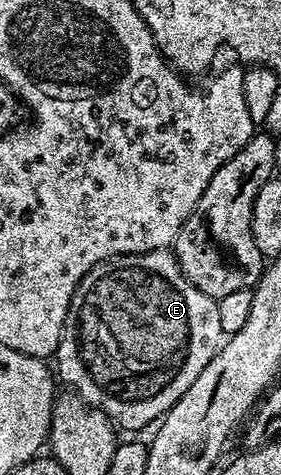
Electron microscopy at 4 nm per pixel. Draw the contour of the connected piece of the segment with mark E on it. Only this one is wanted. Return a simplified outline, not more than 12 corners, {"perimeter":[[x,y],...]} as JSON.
{"perimeter":[[174,251],[81,278],[53,364],[120,429],[167,415],[224,340]]}

